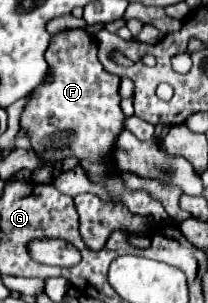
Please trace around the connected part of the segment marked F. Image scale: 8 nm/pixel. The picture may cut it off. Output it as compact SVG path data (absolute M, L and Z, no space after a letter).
M83 29L61 31L51 37L51 43L45 51L45 59L51 69L51 81L41 83L31 93L27 93L29 101L19 119L19 125L25 129L25 135L31 143L31 151L43 161L41 167L33 169L31 179L37 183L51 183L53 165L63 157L75 157L85 169L89 181L103 185L111 201L123 203L131 213L153 217L157 225L175 223L175 227L179 227L179 223L167 215L163 205L151 197L149 191L129 189L115 167L115 139L125 127L125 115L119 107L119 77L103 69L97 59L97 51L97 39Z

